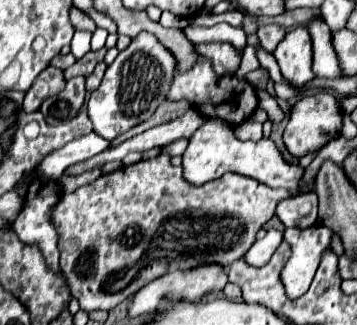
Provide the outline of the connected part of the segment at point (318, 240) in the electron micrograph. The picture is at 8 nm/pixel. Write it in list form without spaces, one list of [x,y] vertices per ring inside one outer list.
[[[311,226],[309,230],[297,230],[297,228],[285,228],[283,236],[289,242],[293,254],[285,268],[281,270],[281,280],[285,284],[285,290],[289,298],[299,298],[307,292],[315,270],[319,266],[321,252],[329,248],[331,230],[325,226]]]

